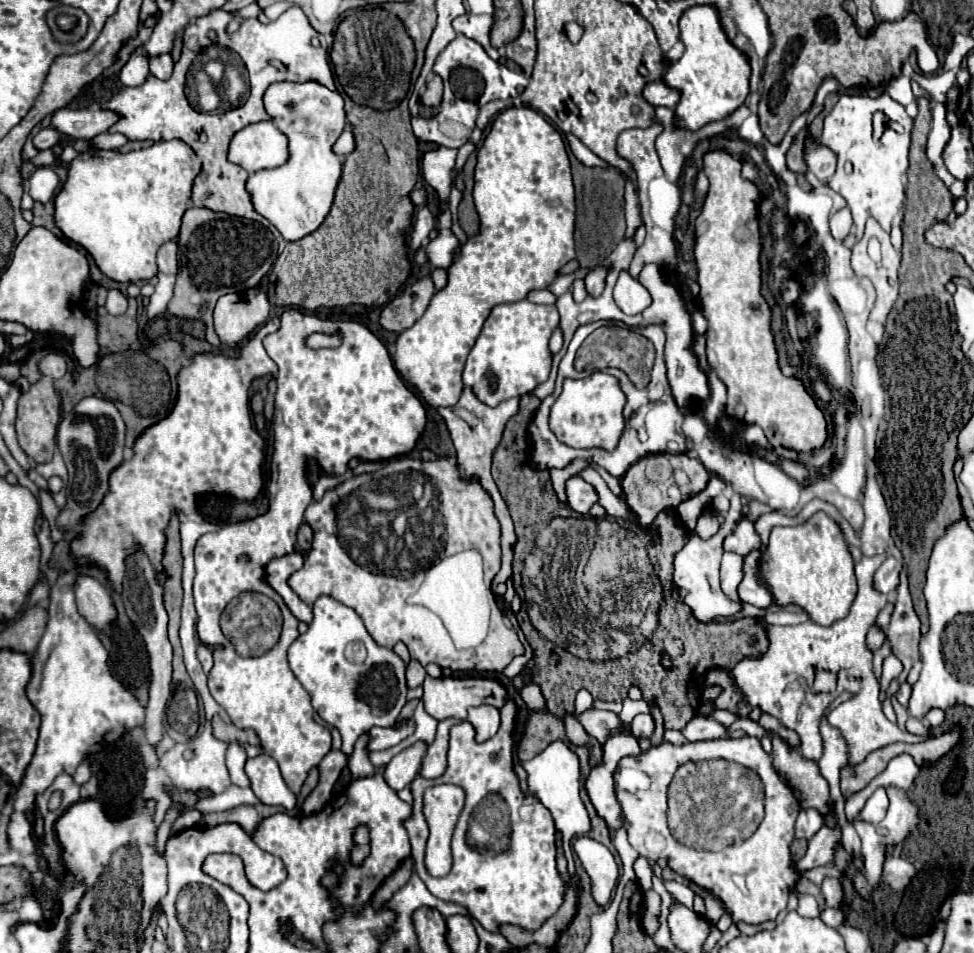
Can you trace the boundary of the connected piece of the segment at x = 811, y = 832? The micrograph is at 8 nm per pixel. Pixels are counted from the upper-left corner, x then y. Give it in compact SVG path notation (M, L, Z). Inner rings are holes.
M807 808L799 812L797 824L795 824L795 836L811 840L823 826L823 818L815 808Z

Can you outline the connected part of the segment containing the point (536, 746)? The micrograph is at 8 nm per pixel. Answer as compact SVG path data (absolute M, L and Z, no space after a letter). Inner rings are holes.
M543 708L539 712L529 712L523 736L517 746L519 760L521 762L531 760L539 752L543 752L549 742L553 742L557 738L561 738L565 744L569 744L565 738L565 728L563 728L561 718L549 714L547 708Z

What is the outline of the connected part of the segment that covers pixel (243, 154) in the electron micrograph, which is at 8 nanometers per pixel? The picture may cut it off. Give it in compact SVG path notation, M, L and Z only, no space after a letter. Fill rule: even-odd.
M273 120L249 124L233 136L229 160L249 174L263 168L279 168L289 160L289 140Z

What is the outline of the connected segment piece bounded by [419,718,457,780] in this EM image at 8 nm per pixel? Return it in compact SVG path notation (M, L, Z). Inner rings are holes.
M441 720L439 726L437 726L437 734L435 734L435 740L431 746L427 746L427 752L425 752L425 758L423 758L423 764L421 764L421 770L419 774L427 780L431 778L439 778L445 768L447 768L447 742L449 742L449 728L455 724L457 720Z

